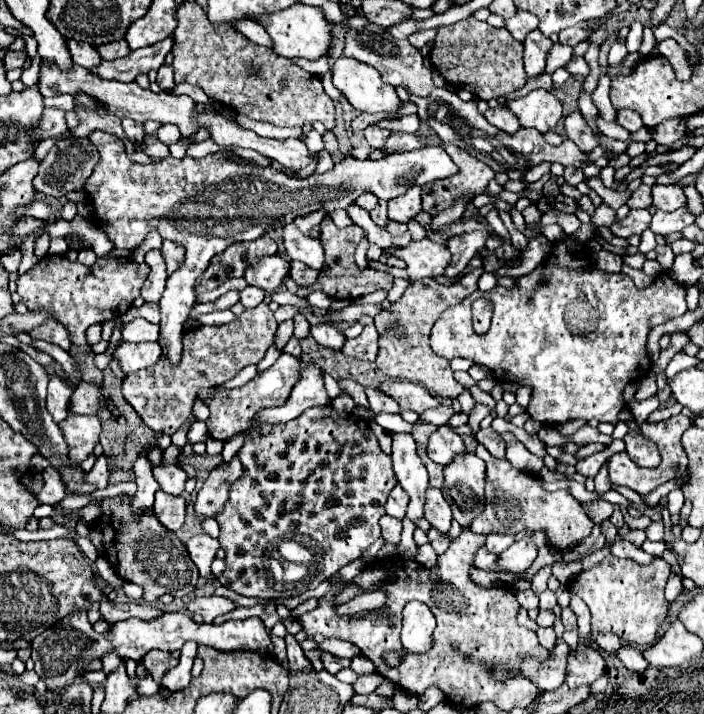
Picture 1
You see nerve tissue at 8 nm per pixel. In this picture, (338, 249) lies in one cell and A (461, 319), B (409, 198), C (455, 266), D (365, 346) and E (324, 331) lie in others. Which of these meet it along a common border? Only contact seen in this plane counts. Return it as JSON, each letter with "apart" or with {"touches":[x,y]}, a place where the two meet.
{"A":"apart","B":"apart","C":"apart","D":"apart","E":"apart"}

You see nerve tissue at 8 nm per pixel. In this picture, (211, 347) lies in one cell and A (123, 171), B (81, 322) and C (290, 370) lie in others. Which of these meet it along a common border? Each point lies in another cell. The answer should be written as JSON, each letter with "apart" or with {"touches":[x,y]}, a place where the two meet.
{"A":{"touches":[181,352]},"B":"apart","C":{"touches":[206,388]}}

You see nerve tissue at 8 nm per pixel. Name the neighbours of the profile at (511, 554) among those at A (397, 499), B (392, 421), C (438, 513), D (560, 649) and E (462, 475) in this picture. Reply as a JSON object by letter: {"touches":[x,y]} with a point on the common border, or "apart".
{"A":"apart","B":"apart","C":"apart","D":"apart","E":"apart"}

